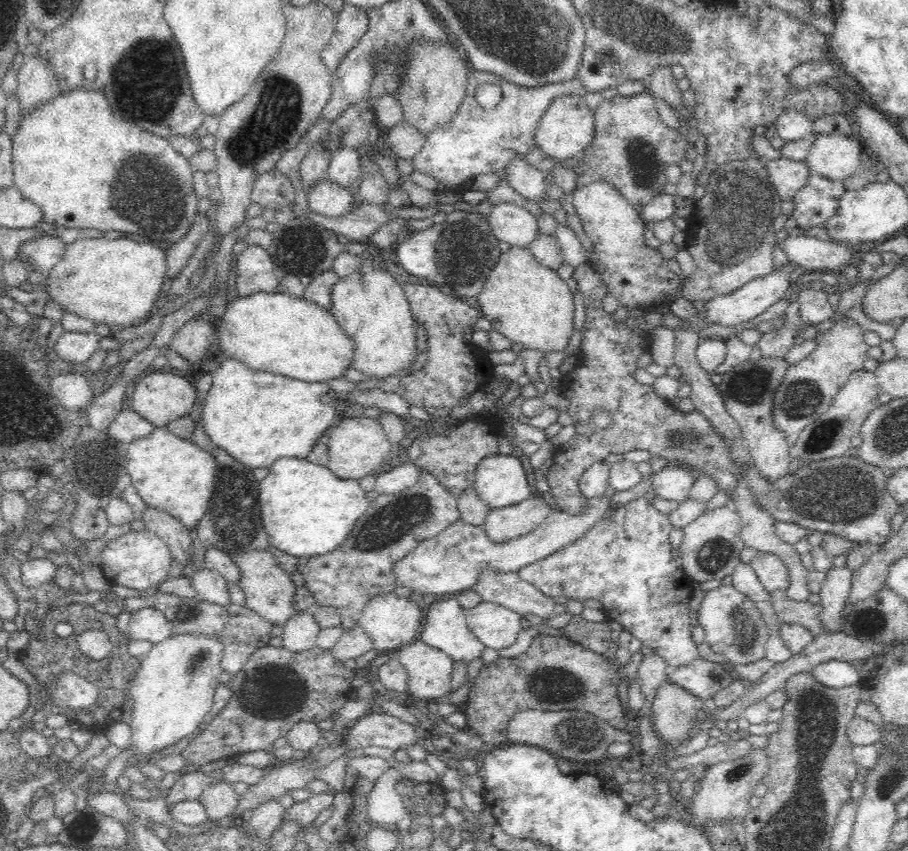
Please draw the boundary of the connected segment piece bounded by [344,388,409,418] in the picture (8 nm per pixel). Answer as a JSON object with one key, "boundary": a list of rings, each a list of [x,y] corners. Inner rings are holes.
{"boundary":[[[378,388],[369,391],[356,389],[344,401],[354,401],[362,405],[368,413],[381,410],[400,418],[409,414],[409,403],[393,391],[381,391]]]}

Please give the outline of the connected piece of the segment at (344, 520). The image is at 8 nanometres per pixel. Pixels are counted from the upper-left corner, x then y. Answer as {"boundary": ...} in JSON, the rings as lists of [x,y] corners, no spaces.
{"boundary":[[[282,457],[274,461],[269,474],[259,482],[257,498],[261,521],[272,550],[280,550],[297,559],[324,556],[338,550],[368,508],[370,502],[365,494],[358,481],[338,478],[327,466],[310,462],[307,458]]]}

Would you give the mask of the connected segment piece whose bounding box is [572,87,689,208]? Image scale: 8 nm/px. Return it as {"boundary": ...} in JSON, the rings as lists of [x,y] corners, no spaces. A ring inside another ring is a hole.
{"boundary":[[[646,87],[641,93],[633,96],[620,94],[605,97],[595,110],[594,138],[590,146],[586,147],[579,165],[572,168],[576,173],[576,186],[586,186],[596,181],[606,182],[622,193],[622,196],[635,207],[645,205],[655,196],[662,194],[666,181],[666,168],[670,164],[679,164],[686,159],[686,148],[689,137],[684,136],[678,130],[674,130],[664,124],[654,99]]]}

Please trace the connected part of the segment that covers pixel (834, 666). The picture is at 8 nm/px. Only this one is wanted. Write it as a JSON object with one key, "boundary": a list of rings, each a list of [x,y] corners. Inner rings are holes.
{"boundary":[[[829,660],[811,670],[816,682],[828,688],[844,688],[860,681],[859,671],[849,662]]]}

